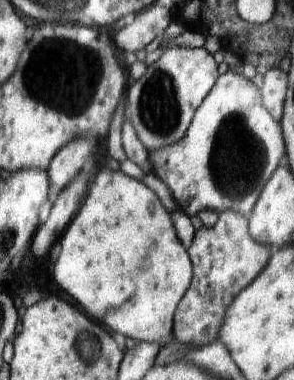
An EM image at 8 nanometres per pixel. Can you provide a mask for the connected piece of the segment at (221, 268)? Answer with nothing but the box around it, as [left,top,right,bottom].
[174,210,272,347]

